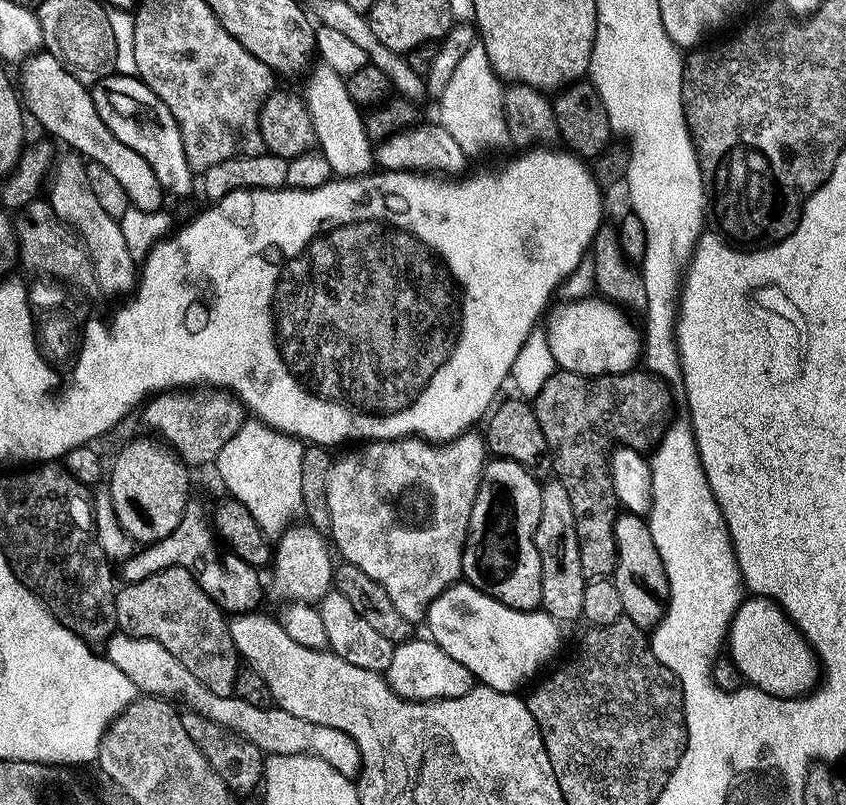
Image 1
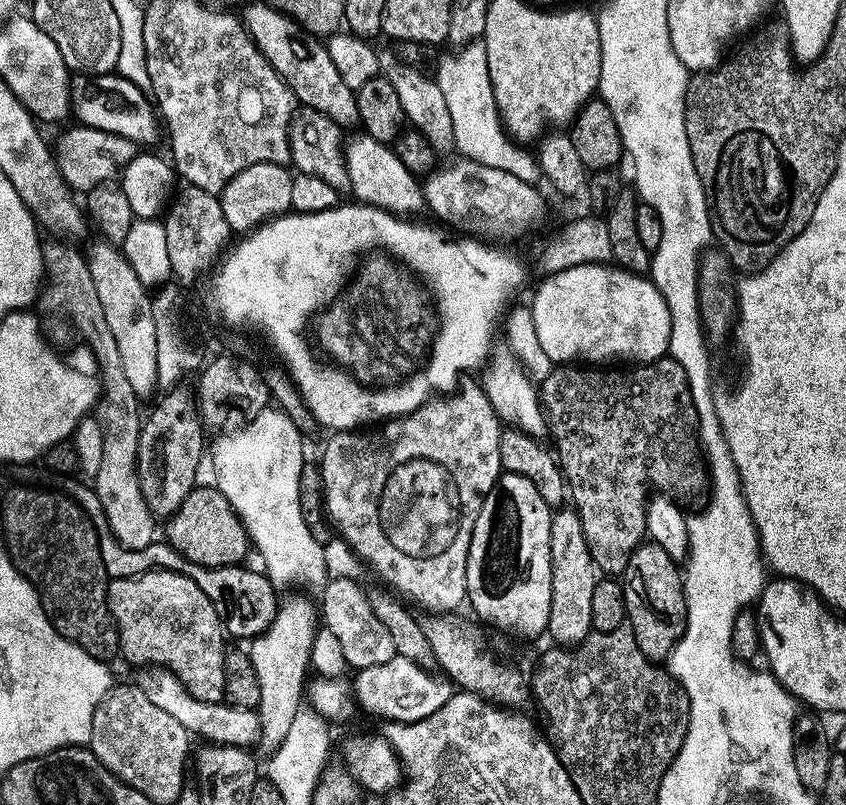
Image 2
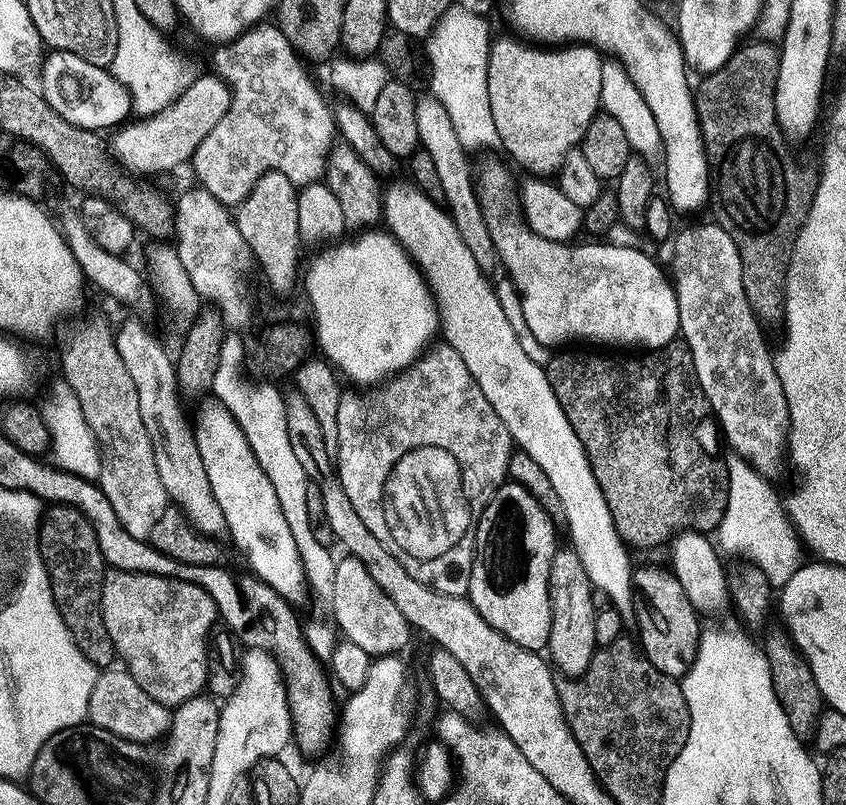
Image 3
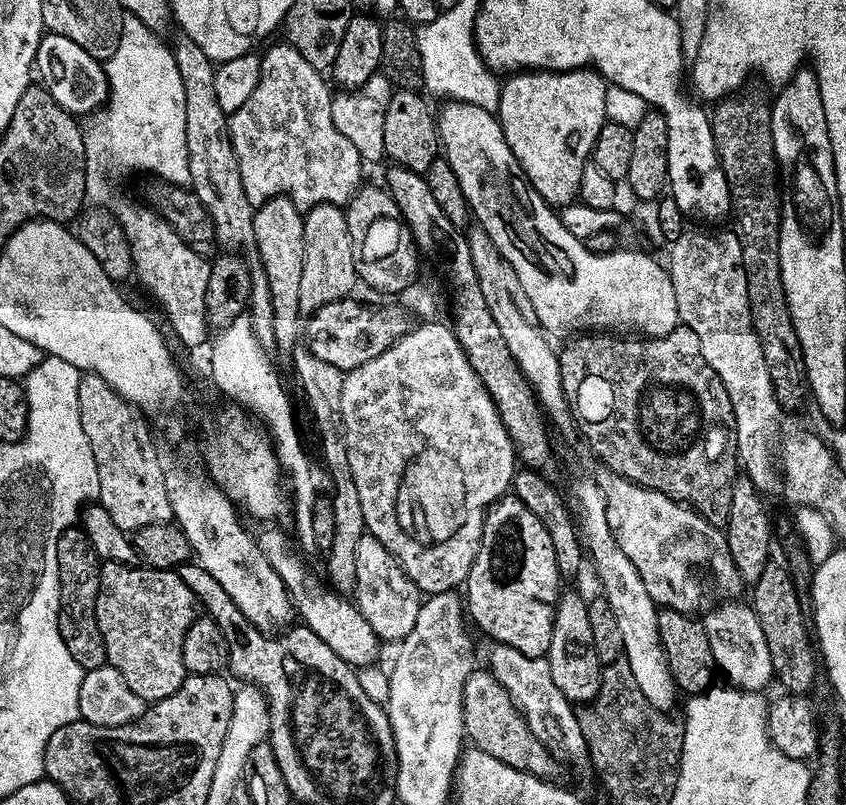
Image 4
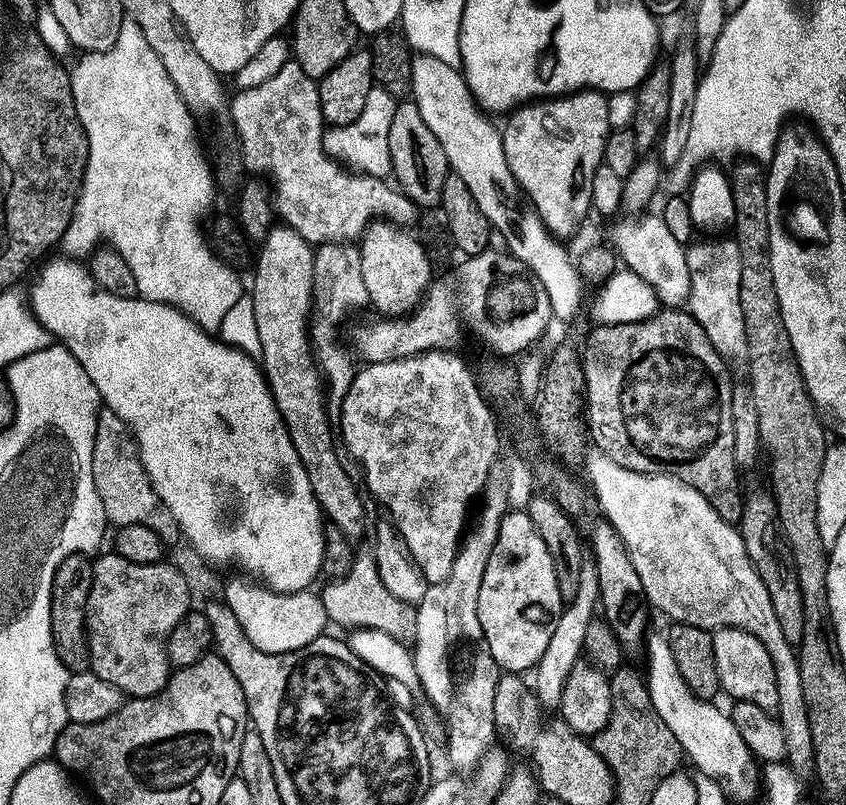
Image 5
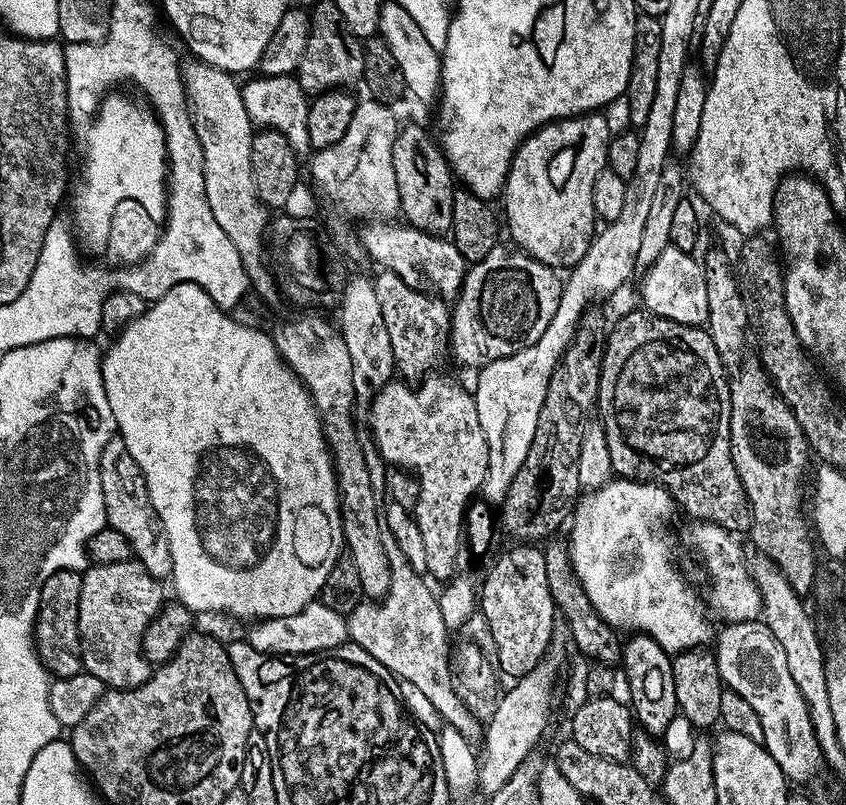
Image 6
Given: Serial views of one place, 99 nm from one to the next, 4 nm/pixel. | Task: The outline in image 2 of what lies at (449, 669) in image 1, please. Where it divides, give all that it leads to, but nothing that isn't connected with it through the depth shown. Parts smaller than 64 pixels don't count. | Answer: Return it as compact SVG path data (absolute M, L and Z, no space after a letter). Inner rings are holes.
M395 656L390 662L378 662L378 666L366 666L355 673L354 700L357 700L372 716L385 716L385 721L414 723L443 707L454 694L454 688L443 675L431 676L422 664L410 662L410 658Z

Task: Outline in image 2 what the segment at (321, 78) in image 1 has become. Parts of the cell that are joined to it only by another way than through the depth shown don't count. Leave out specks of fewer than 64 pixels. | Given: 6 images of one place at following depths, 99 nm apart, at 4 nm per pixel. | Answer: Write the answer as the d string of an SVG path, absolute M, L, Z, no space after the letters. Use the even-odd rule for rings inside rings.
M366 134L359 135L352 141L347 141L344 149L344 165L348 171L350 192L356 195L353 197L357 201L384 208L387 212L395 212L402 217L425 211L421 181L410 170L406 170L406 166L402 166L395 151L389 145L378 142Z

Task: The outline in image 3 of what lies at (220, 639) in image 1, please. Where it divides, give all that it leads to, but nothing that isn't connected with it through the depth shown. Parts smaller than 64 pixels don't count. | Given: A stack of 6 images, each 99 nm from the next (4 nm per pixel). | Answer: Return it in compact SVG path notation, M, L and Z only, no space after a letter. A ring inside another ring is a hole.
M110 568L104 573L101 614L125 671L160 705L175 708L207 687L207 638L218 614L214 600L200 586L176 578Z

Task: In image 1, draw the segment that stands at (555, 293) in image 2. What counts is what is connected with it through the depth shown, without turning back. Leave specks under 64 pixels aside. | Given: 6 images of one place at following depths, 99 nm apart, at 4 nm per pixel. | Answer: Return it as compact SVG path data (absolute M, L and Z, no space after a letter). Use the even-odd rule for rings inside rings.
M603 298L558 304L546 316L548 345L550 354L554 354L557 369L583 376L621 376L641 363L641 329L628 321L629 313L619 304Z

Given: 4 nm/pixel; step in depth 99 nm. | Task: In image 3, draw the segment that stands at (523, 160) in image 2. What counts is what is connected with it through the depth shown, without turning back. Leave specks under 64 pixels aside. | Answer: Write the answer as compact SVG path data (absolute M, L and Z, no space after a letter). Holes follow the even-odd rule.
M453 6L446 10L446 14L438 23L431 36L427 37L428 52L426 48L426 63L430 69L431 95L446 106L450 113L450 120L454 122L454 130L458 133L458 142L462 142L465 150L472 148L500 148L498 130L494 126L494 114L490 114L490 94L486 86L488 77L488 55L492 49L494 32L488 29L489 21L485 17L474 14L470 10Z

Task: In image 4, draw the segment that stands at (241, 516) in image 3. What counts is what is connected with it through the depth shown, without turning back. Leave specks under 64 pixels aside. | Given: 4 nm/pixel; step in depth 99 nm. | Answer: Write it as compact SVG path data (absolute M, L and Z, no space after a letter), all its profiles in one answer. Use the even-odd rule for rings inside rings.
M259 533L258 543L264 557L270 562L270 566L274 566L278 578L282 578L282 582L288 588L299 619L300 616L304 619L301 620L303 627L318 634L318 638L322 638L322 642L326 642L326 646L330 646L330 650L334 650L334 654L338 654L338 658L342 658L347 664L375 665L382 641L376 637L374 630L370 630L370 624L366 622L366 618L362 618L355 603L349 599L346 601L341 593L333 590L327 583L320 584L319 578L314 573L308 572L307 566L294 553L288 552L287 542L278 533Z

